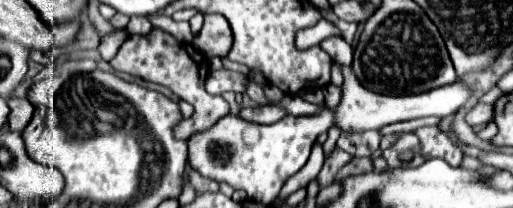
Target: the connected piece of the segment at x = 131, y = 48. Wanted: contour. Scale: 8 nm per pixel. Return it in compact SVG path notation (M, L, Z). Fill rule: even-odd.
M154 28L148 36L130 36L118 50L118 54L110 60L110 66L116 72L126 72L126 74L136 74L148 82L162 84L170 88L174 94L178 94L182 100L190 102L194 106L194 114L188 120L182 120L178 126L174 127L176 138L188 139L196 132L208 130L216 120L224 118L228 110L228 102L222 96L212 96L205 90L205 80L209 73L209 61L196 48L192 50L192 44L188 42L178 42L172 34L162 32Z

